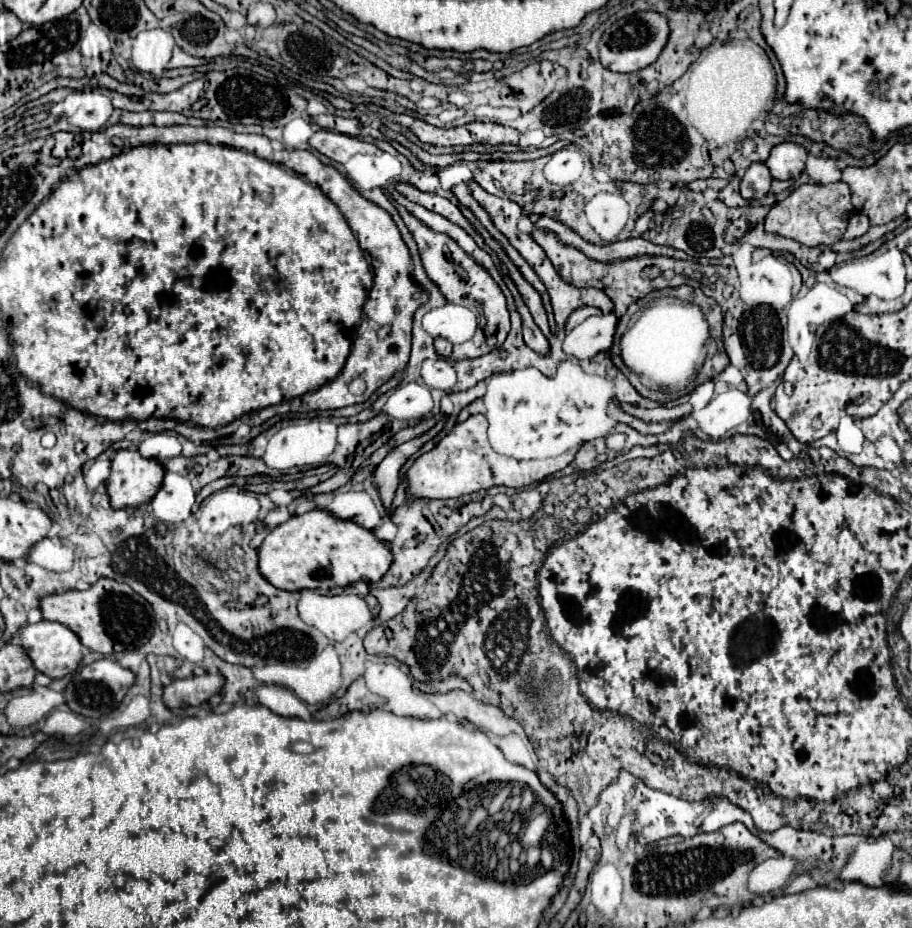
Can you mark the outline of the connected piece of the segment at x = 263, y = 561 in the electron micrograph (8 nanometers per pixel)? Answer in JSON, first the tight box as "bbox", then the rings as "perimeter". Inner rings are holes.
{"bbox":[258,509,392,591],"perimeter":[[[312,509],[304,515],[290,517],[266,535],[258,547],[258,565],[262,577],[284,591],[334,589],[356,581],[380,581],[392,565],[392,551],[372,531],[352,521],[336,519],[330,511]]]}

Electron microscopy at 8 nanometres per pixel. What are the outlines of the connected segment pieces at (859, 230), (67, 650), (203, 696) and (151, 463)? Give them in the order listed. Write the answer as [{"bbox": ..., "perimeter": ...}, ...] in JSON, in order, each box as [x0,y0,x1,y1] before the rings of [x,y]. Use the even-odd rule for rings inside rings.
[{"bbox":[844,213,870,239],"perimeter":[[[854,213],[852,219],[848,221],[848,229],[846,229],[846,233],[844,233],[844,239],[856,239],[856,237],[862,237],[868,229],[870,229],[868,217],[866,217],[864,213]]]},{"bbox":[18,621,82,679],"perimeter":[[[40,621],[40,623],[34,623],[34,625],[24,625],[22,633],[18,635],[18,641],[24,647],[24,651],[28,653],[36,671],[48,675],[50,679],[60,679],[60,677],[70,675],[72,671],[76,671],[76,667],[82,659],[80,639],[76,639],[76,635],[72,631],[68,631],[68,627],[64,627],[62,623]]]},{"bbox":[162,673,224,709],"perimeter":[[[220,673],[174,679],[170,685],[164,687],[162,699],[168,709],[178,709],[184,705],[200,705],[208,701],[214,693],[220,693],[222,685],[224,685],[224,679],[220,679]]]},{"bbox":[106,449,164,509],"perimeter":[[[122,449],[112,459],[112,471],[106,481],[106,491],[110,497],[110,505],[114,509],[126,509],[126,507],[140,507],[152,501],[156,491],[160,489],[164,479],[164,467],[156,459],[142,457],[136,449]]]}]

